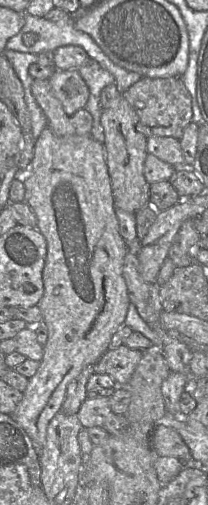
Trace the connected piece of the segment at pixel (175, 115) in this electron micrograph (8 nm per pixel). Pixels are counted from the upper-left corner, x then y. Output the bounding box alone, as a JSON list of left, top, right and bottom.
[122,77,192,140]

